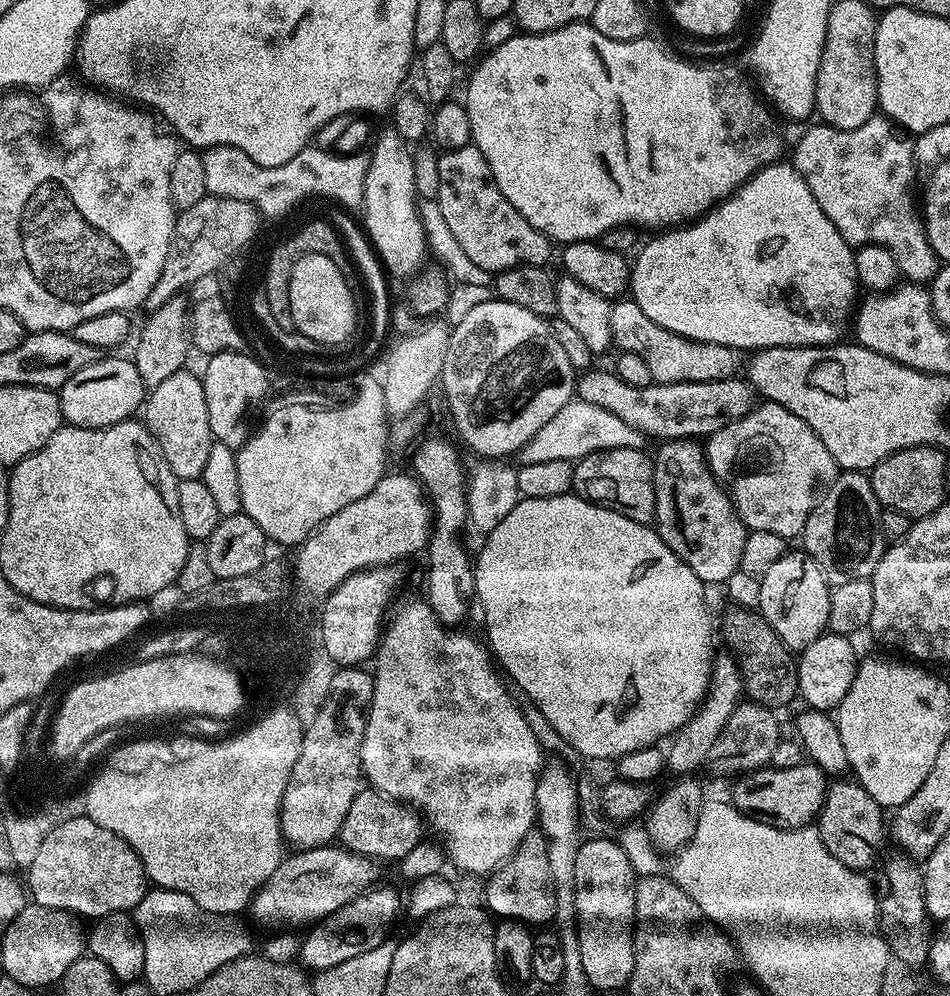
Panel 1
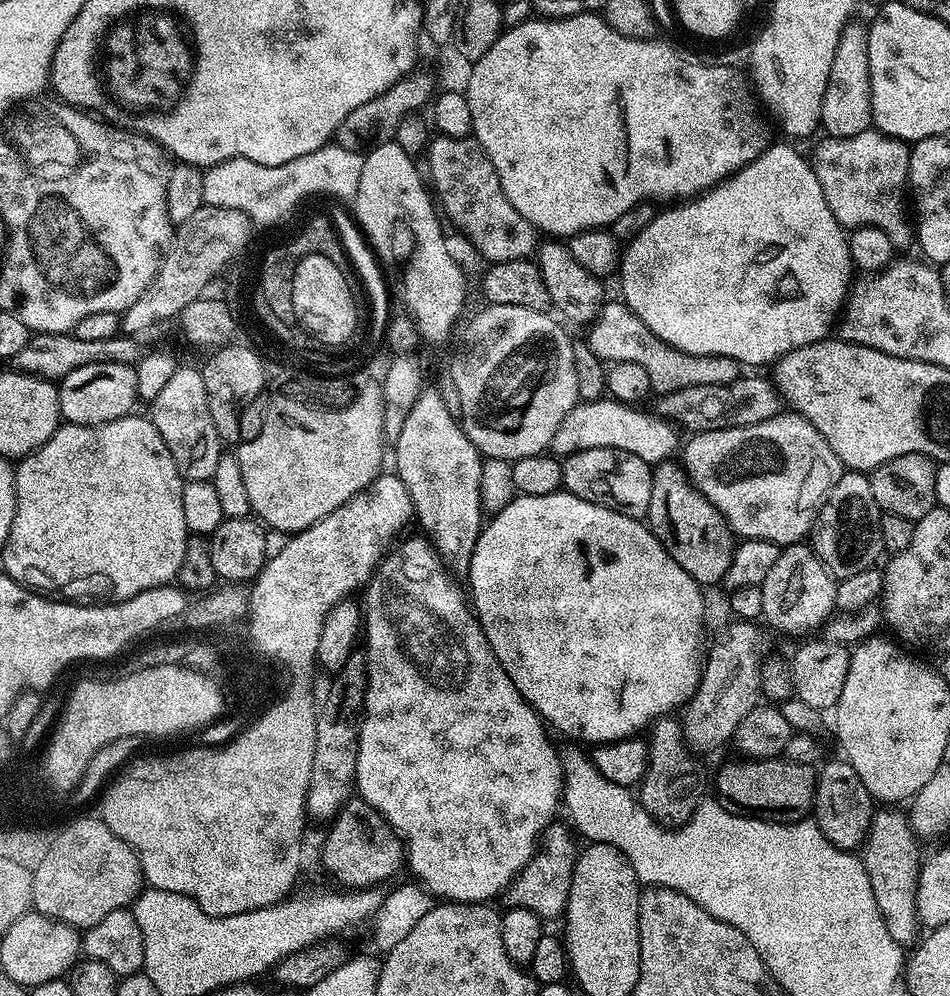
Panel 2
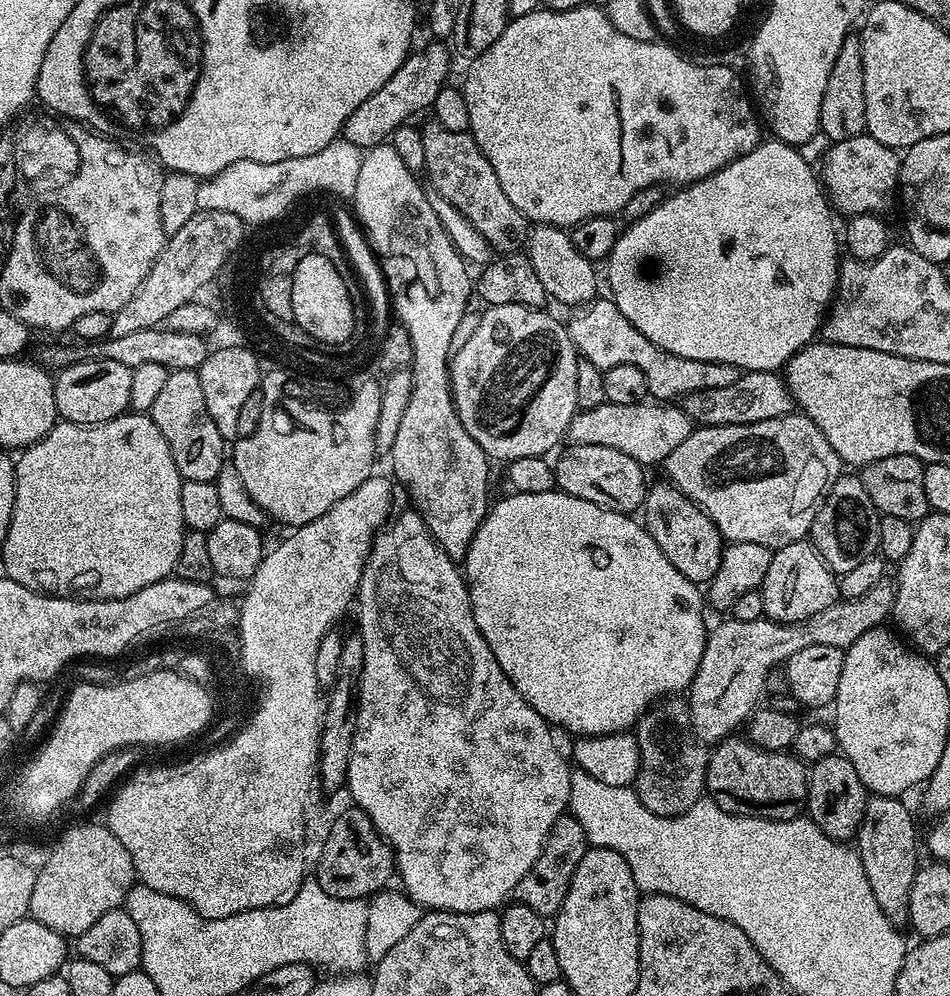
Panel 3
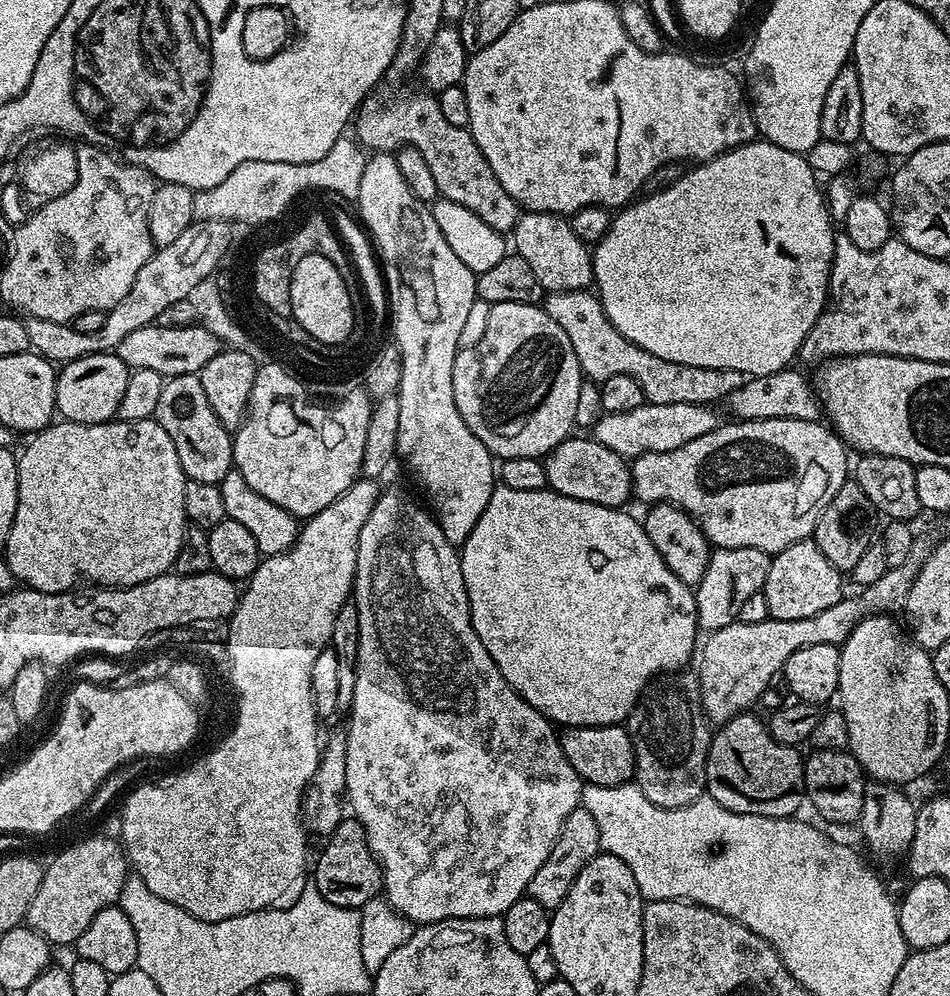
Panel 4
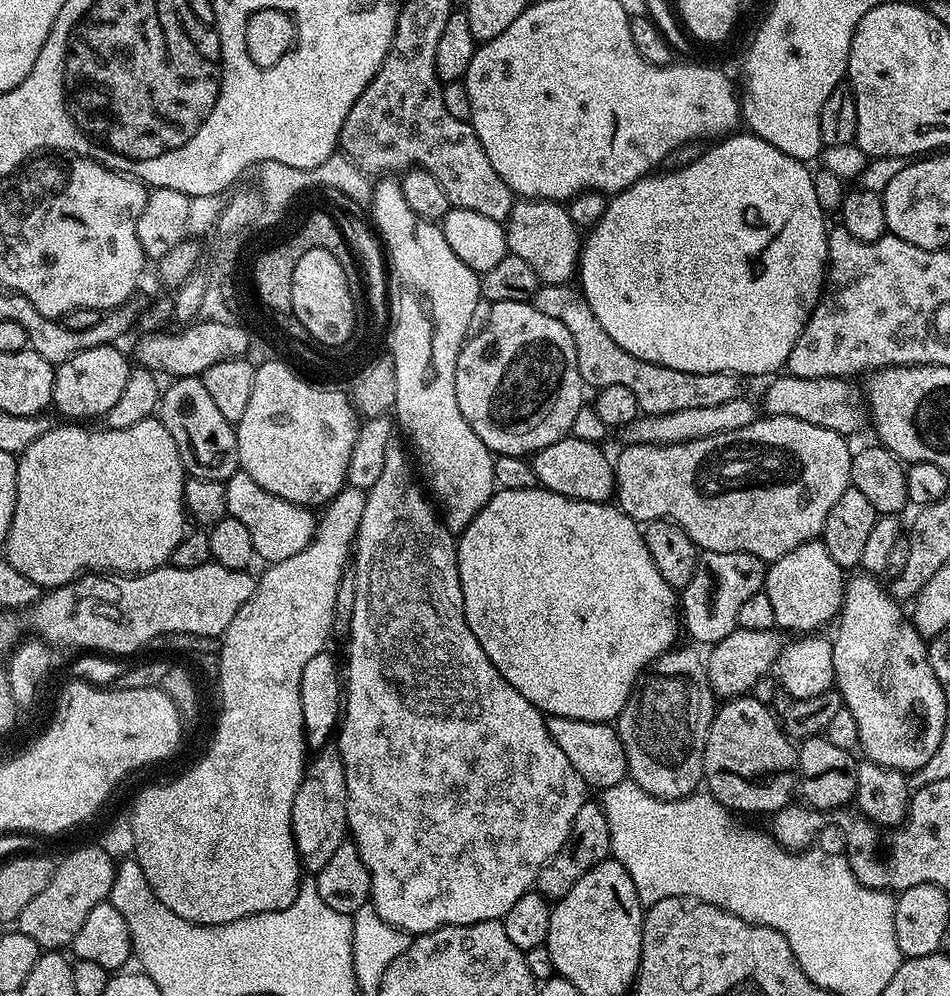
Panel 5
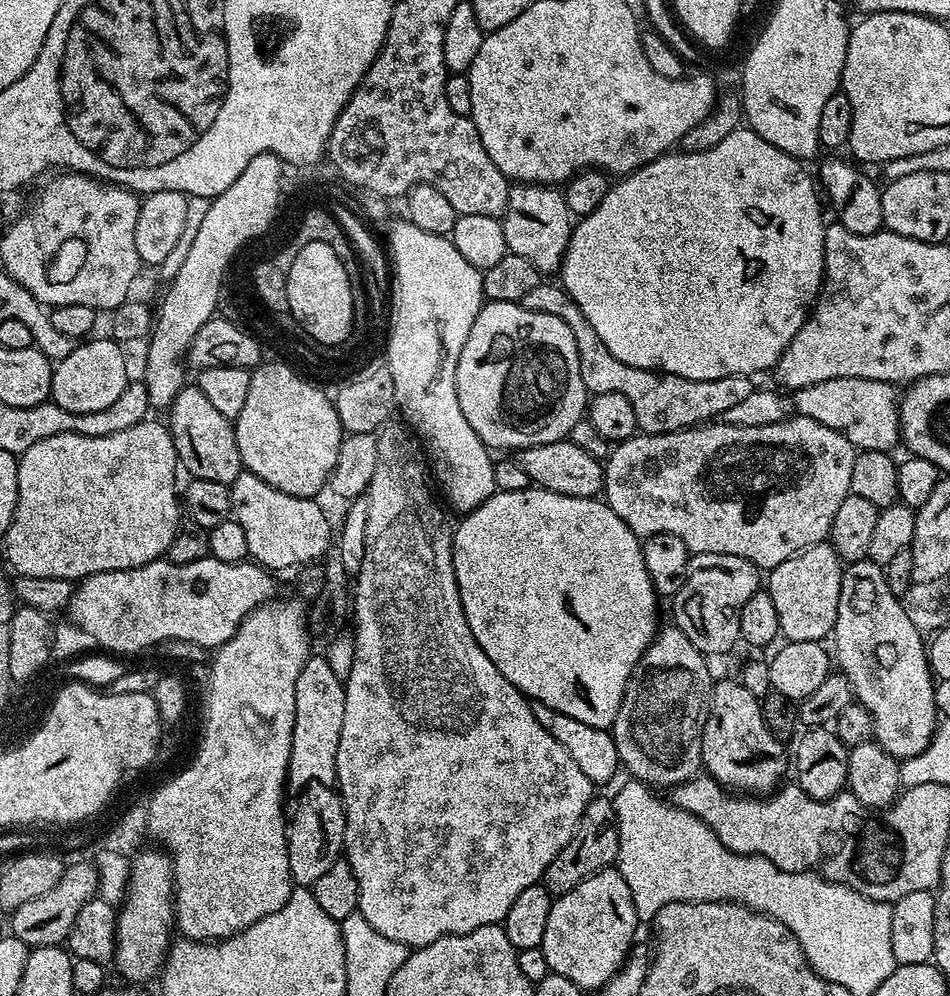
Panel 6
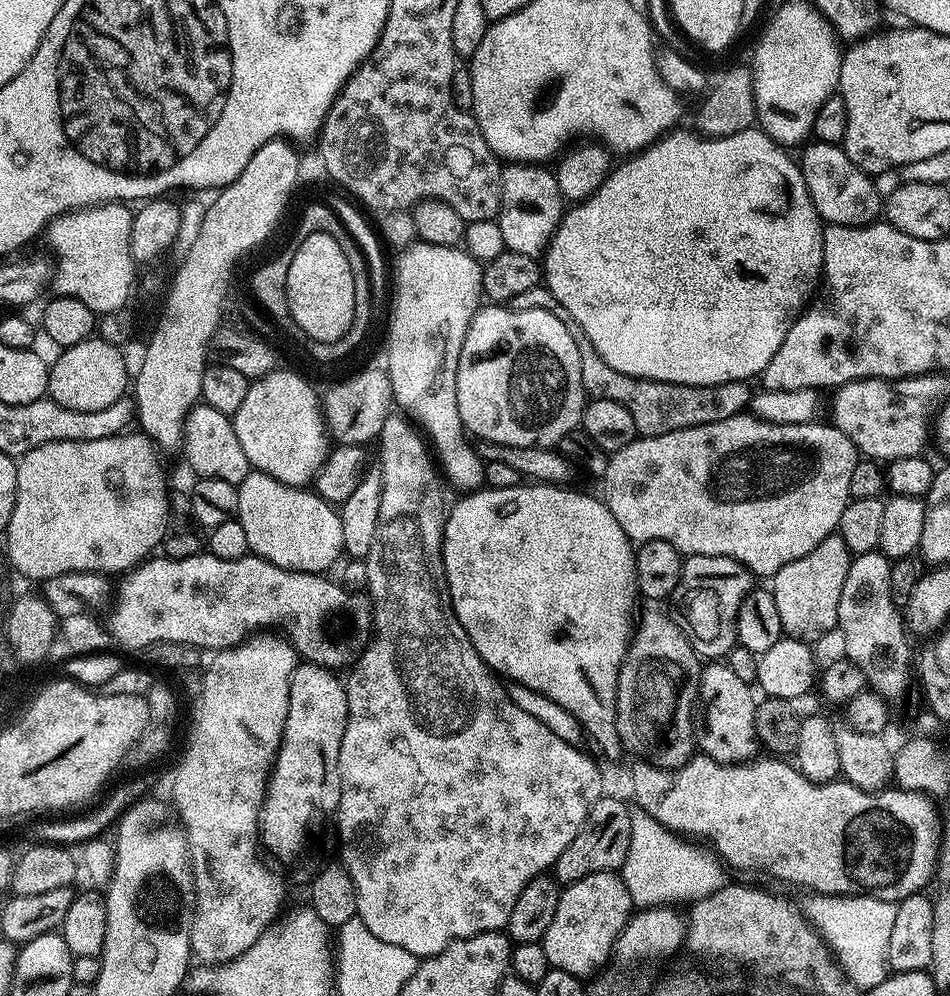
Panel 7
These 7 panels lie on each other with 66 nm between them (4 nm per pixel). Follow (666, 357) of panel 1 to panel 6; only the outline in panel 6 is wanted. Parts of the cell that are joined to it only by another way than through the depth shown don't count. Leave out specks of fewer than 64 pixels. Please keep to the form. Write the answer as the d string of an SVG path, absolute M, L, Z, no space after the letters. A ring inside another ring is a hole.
M541 282L526 294L526 298L518 301L526 310L554 314L554 318L562 318L566 326L570 326L570 334L574 334L574 342L578 346L578 362L584 388L592 396L598 394L622 394L630 401L634 410L636 427L641 433L679 432L682 428L694 428L705 425L715 418L722 418L726 410L739 406L754 391L752 376L730 374L726 378L682 378L678 374L658 372L646 368L626 366L626 362L618 362L606 346L602 346L602 338L594 334L594 326L586 322L582 310L569 298L559 283Z

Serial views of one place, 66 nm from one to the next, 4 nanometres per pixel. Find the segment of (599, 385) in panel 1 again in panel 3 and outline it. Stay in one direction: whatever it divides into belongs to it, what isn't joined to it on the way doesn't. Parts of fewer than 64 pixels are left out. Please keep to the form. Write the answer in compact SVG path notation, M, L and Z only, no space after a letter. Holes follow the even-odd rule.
M744 372L730 386L691 392L690 395L683 397L682 407L692 419L693 425L713 428L766 422L770 418L789 415L793 411L794 401L788 392L783 375L776 372Z

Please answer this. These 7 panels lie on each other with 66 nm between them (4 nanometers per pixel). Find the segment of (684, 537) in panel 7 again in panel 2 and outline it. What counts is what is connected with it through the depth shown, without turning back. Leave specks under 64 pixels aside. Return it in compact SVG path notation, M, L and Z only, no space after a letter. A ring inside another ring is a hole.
M791 410L750 426L698 432L691 439L682 448L684 471L692 485L726 518L733 533L745 540L765 540L781 546L801 543L811 533L816 513L842 474L841 462L826 438Z

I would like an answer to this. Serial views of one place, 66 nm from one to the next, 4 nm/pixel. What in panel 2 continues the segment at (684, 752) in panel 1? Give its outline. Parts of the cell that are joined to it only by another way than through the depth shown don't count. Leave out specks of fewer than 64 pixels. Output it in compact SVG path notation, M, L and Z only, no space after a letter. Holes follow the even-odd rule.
M732 622L717 634L712 649L710 644L703 657L696 693L682 712L684 739L693 753L720 748L727 740L729 743L736 735L738 722L758 707L762 660L756 657L756 632L752 628L748 622Z

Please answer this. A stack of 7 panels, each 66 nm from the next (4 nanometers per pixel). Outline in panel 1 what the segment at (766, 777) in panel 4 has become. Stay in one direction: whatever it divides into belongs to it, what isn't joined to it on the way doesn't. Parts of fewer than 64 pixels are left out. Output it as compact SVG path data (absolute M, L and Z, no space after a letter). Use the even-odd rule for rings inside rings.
M805 762L789 768L774 768L765 766L755 768L753 772L745 772L737 775L732 784L732 796L730 802L745 816L753 816L763 824L769 824L775 828L807 828L819 817L820 808L824 804L824 795L828 793L829 777L818 765Z

